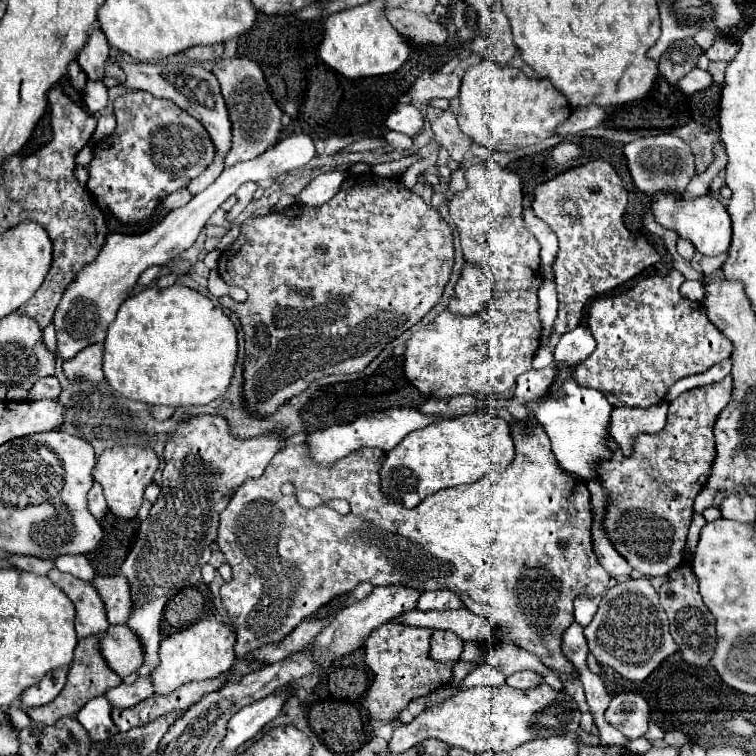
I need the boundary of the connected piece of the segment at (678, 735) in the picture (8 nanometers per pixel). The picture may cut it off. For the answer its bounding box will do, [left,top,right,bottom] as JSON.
[664,729,690,747]

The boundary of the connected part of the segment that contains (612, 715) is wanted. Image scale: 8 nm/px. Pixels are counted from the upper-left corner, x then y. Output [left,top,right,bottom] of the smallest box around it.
[604,693,650,741]

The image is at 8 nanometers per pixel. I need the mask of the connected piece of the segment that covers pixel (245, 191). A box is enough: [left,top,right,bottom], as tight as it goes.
[226,183,256,223]

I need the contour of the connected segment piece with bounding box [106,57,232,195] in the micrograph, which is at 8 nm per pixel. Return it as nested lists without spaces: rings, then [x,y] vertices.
[[[108,57],[106,63],[116,63],[124,69],[126,73],[126,87],[130,89],[142,89],[152,93],[154,97],[162,97],[162,99],[170,99],[174,101],[178,107],[182,107],[184,111],[188,111],[192,117],[196,117],[204,129],[208,131],[214,149],[216,149],[216,157],[214,161],[208,165],[208,169],[204,169],[194,181],[190,181],[188,189],[192,195],[196,195],[198,191],[206,189],[208,185],[214,183],[214,179],[218,179],[218,175],[224,169],[224,159],[228,155],[228,151],[232,149],[232,123],[228,117],[228,109],[224,103],[224,97],[220,93],[220,85],[218,79],[204,67],[200,65],[192,65],[192,63],[124,63],[116,57]]]

